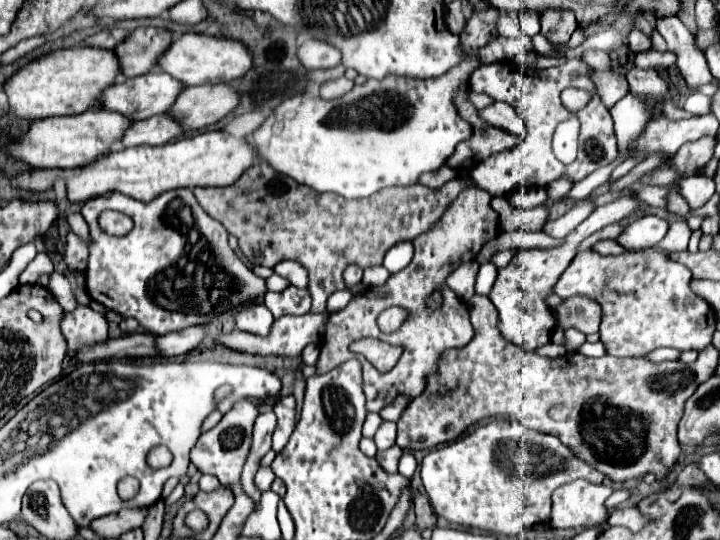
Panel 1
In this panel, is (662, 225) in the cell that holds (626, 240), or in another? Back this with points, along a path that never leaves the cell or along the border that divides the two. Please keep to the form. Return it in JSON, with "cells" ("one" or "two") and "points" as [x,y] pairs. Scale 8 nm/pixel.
{"cells":"one","points":[[653,234]]}

